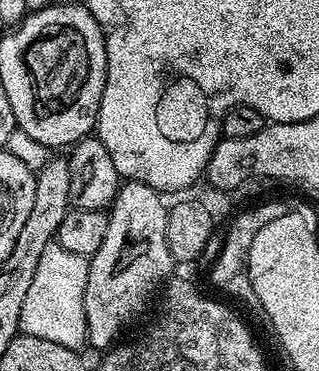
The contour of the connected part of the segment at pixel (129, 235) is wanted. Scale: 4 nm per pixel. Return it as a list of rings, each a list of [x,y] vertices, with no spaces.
[[[129,180],[120,183],[119,192],[115,195],[115,200],[109,209],[107,217],[109,230],[105,230],[105,242],[101,242],[97,254],[89,258],[87,265],[85,326],[87,327],[87,343],[92,349],[95,347],[99,348],[98,350],[106,350],[112,347],[124,335],[123,327],[133,323],[135,316],[142,314],[143,307],[151,300],[151,295],[153,300],[172,275],[173,261],[165,238],[168,205],[163,204],[163,200],[164,197],[145,182]]]

